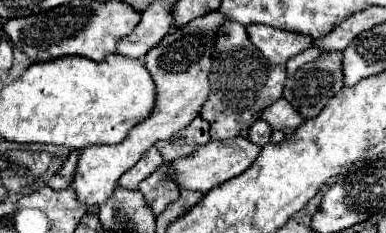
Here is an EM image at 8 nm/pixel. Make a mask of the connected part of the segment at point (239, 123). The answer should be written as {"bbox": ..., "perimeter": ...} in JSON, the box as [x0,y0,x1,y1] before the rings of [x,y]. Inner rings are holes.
{"bbox":[200,21,286,139],"perimeter":[[[226,21],[220,31],[222,31],[222,35],[218,37],[218,43],[216,43],[214,69],[210,75],[212,95],[204,103],[200,117],[210,123],[212,139],[230,139],[230,137],[240,135],[244,129],[248,129],[260,117],[262,109],[266,109],[268,105],[272,105],[274,101],[278,101],[282,97],[282,89],[284,89],[284,81],[286,81],[286,67],[270,65],[270,61],[266,61],[266,57],[262,57],[262,53],[258,53],[258,49],[254,49],[254,43],[250,41],[250,37],[246,37],[244,25],[238,25],[236,21]]]}

